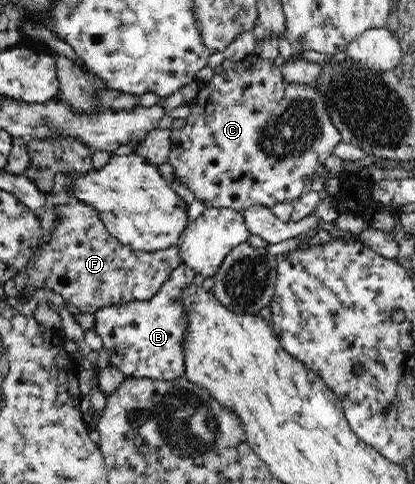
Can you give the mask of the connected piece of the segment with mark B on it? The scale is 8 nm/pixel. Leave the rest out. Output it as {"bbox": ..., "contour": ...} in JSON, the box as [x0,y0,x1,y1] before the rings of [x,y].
{"bbox":[94,264,195,381],"contour":[[[185,264],[178,266],[169,280],[159,288],[153,298],[123,303],[117,306],[103,306],[94,314],[94,330],[107,348],[110,363],[127,378],[151,378],[158,381],[172,381],[184,376],[182,340],[187,328],[183,304],[180,302],[184,286],[193,282],[195,271]]]}

